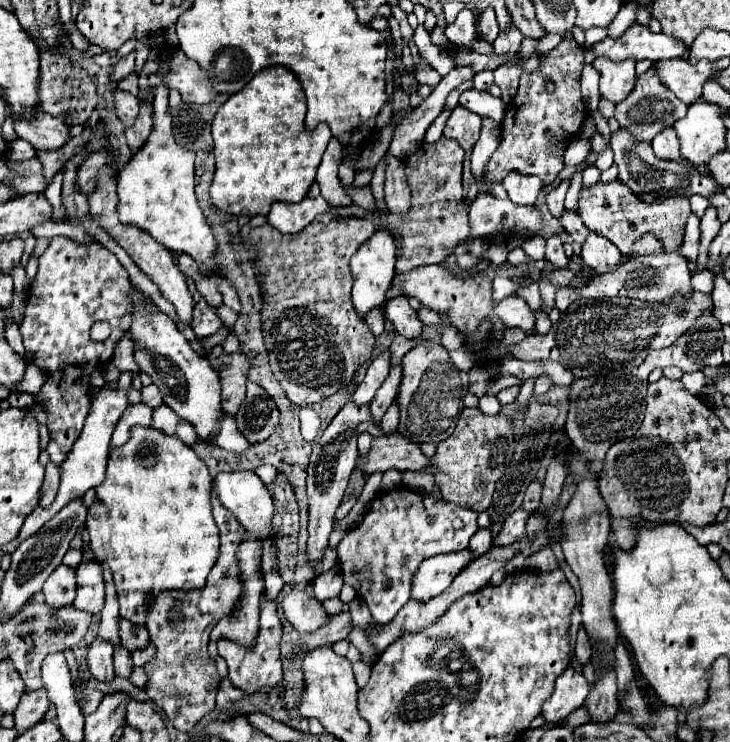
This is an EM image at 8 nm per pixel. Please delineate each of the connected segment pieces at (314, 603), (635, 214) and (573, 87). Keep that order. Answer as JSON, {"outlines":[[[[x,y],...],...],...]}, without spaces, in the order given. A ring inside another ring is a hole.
{"outlines":[[[[293,589],[283,599],[283,611],[287,621],[299,631],[299,633],[313,633],[327,621],[327,611],[323,609],[321,601],[315,597],[309,597],[301,589]]],[[[621,181],[613,183],[597,183],[591,189],[581,191],[579,195],[579,217],[583,223],[593,231],[603,237],[607,237],[625,257],[633,255],[633,243],[641,239],[645,233],[655,235],[663,249],[669,253],[677,253],[679,247],[683,245],[683,235],[685,235],[685,225],[689,217],[689,199],[687,197],[669,197],[659,203],[643,203],[637,199],[629,187],[625,187]]],[[[563,39],[555,49],[551,49],[547,55],[541,55],[539,69],[533,73],[523,73],[521,75],[521,85],[517,95],[511,99],[507,105],[505,119],[501,123],[501,141],[495,153],[491,155],[489,163],[485,165],[485,179],[489,183],[501,183],[509,171],[519,171],[521,175],[537,175],[543,179],[543,183],[553,183],[559,171],[563,169],[563,153],[565,153],[565,143],[567,139],[579,135],[581,125],[589,117],[589,109],[581,97],[581,69],[583,69],[583,53],[585,49],[575,43],[575,39]],[[553,83],[555,91],[547,93],[545,85]]]]}

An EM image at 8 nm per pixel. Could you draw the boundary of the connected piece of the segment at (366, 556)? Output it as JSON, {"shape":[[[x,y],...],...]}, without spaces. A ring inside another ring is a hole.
{"shape":[[[407,487],[383,491],[359,527],[351,529],[337,547],[343,579],[367,603],[379,625],[389,623],[409,601],[411,577],[421,561],[449,551],[463,551],[479,531],[477,513],[461,505],[415,493]]]}

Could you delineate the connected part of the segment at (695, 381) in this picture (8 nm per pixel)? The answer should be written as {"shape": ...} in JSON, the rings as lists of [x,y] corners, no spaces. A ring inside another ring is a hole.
{"shape":[[[697,371],[697,373],[683,373],[681,383],[683,383],[685,391],[699,395],[699,391],[703,389],[705,383],[709,383],[709,379],[705,379],[705,375],[701,371]]]}

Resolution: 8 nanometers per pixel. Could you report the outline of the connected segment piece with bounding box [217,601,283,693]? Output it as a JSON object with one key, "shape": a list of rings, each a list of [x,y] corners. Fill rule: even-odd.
{"shape":[[[271,601],[261,603],[261,629],[257,635],[257,645],[251,649],[245,649],[237,643],[231,643],[227,639],[221,639],[217,643],[219,655],[227,661],[229,667],[229,681],[233,687],[245,691],[245,693],[259,693],[265,687],[275,687],[283,679],[281,671],[281,659],[279,659],[279,641],[281,641],[281,621],[277,617],[277,605]]]}

